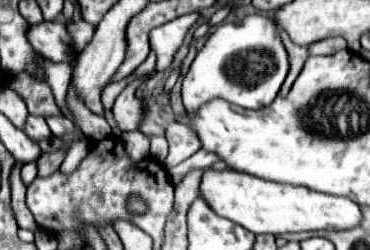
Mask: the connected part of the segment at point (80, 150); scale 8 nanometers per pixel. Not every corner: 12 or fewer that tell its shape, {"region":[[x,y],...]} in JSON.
{"region":[[88,140],[68,146],[64,172],[76,170],[80,160],[88,154]]}

